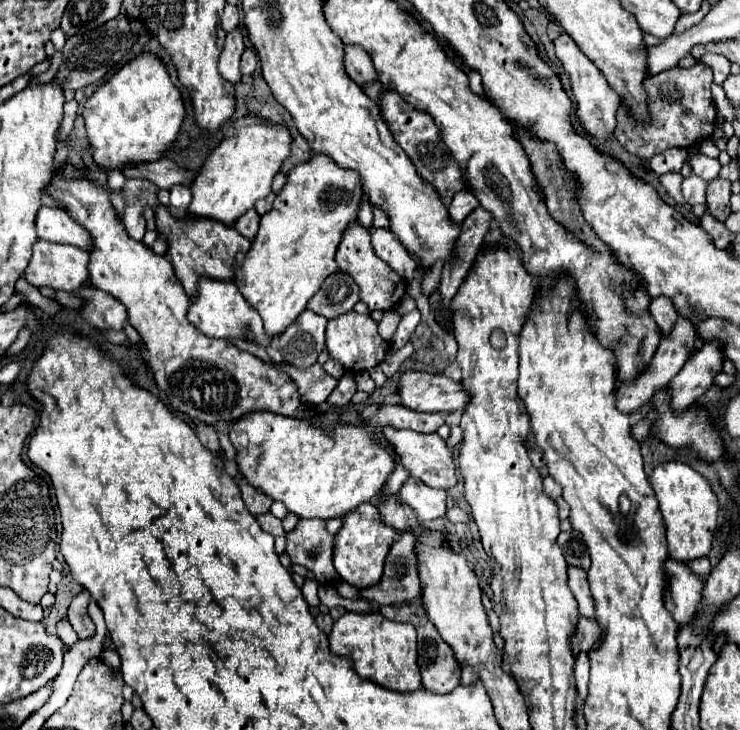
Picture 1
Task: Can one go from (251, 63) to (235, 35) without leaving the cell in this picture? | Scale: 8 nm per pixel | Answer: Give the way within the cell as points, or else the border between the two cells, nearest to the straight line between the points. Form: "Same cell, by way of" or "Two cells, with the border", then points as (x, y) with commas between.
Two cells, with the border (242, 76), (240, 70), (240, 60), (242, 54), (244, 53), (244, 50), (248, 46)

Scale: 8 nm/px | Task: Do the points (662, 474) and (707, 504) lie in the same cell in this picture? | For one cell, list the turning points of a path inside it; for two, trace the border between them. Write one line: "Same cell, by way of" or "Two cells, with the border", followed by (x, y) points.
Same cell, by way of (672, 499), (689, 495)

